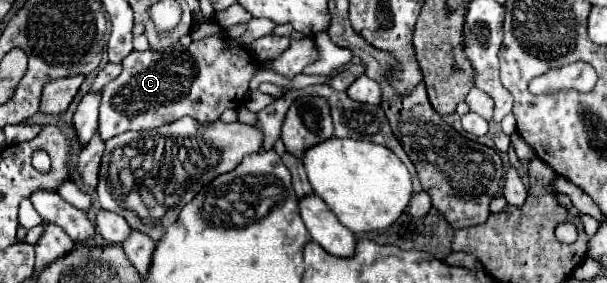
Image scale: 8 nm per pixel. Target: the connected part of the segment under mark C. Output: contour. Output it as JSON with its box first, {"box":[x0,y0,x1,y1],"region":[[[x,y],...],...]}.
{"box":[99,35,261,141],"region":[[[223,35],[191,41],[189,47],[169,45],[167,53],[155,49],[133,51],[123,61],[121,77],[105,85],[99,111],[101,139],[107,141],[131,129],[155,129],[185,115],[197,117],[201,123],[217,121],[225,109],[243,105],[249,81],[259,69],[261,65],[253,63],[247,47],[231,45]]]}

